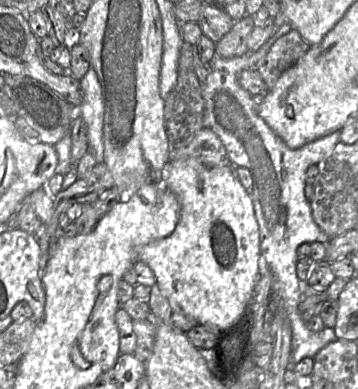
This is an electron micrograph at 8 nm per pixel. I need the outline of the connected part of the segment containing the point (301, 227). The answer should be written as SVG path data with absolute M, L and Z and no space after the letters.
M285 22L271 36L266 43L256 51L233 57L222 58L216 55L210 60L211 72L202 85L202 94L205 100L204 127L212 130L223 143L230 161L249 170L252 178L252 192L250 198L254 206L255 216L259 225L260 258L258 261L258 278L251 299L251 310L254 320L265 323L266 313L276 305L276 314L287 318L292 329L292 347L287 370L292 370L305 357L314 356L326 345L337 340L333 328L324 328L314 332L307 328L300 317L298 304L302 300L303 292L308 287L306 282L300 281L296 274L297 248L303 243L322 242L328 244L330 237L317 225L312 216L310 201L305 197L305 174L309 166L318 164L324 159L340 141L341 131L335 131L326 136L313 140L296 149L289 148L286 143L269 127L257 110L257 99L243 89L238 76L243 70L257 70L258 63L267 55L271 46L281 36L287 34L292 26Z

